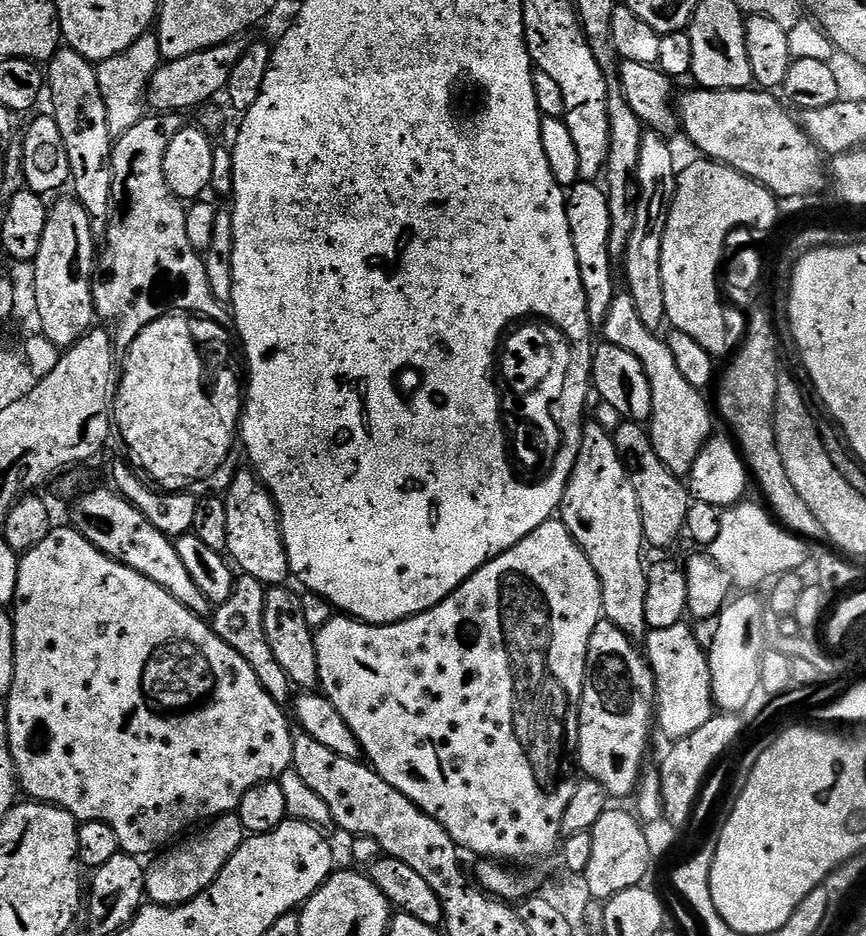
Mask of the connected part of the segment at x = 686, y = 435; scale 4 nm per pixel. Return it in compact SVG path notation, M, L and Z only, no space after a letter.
M617 291L615 298L612 299L612 301L610 302L610 310L606 314L606 322L602 326L602 332L604 332L603 339L607 341L607 343L613 344L614 346L622 346L622 350L630 350L638 358L638 362L642 362L642 370L646 370L646 378L650 382L650 398L652 399L652 418L650 421L650 435L652 438L652 445L654 446L654 454L658 454L658 458L662 458L662 463L665 464L666 470L670 470L674 473L674 475L681 478L687 477L691 468L694 466L695 459L698 458L700 451L702 451L704 448L704 444L707 443L707 441L710 439L714 432L714 429L712 429L713 409L710 407L710 404L710 409L708 409L708 404L706 401L704 401L705 393L699 388L690 386L690 382L686 382L686 378L680 373L680 371L678 370L678 366L676 365L676 363L674 363L674 354L670 354L667 339L660 337L659 340L659 338L656 337L657 333L653 331L653 329L648 328L646 324L642 322L642 318L638 318L638 306L634 306L634 298L631 294L628 293L628 291Z

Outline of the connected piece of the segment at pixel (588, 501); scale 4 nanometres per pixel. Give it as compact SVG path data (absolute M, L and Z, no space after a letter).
M588 422L584 425L584 433L582 434L582 444L578 450L578 458L574 462L574 470L568 479L568 485L564 491L564 497L558 509L559 519L564 521L566 530L570 530L570 534L578 542L578 546L586 554L586 558L590 558L590 566L594 566L594 574L598 574L598 582L602 586L602 606L604 607L603 619L608 620L614 626L618 626L618 630L622 630L629 636L633 642L640 642L645 639L646 629L648 624L646 622L646 588L647 588L647 574L646 561L643 556L646 553L646 545L644 542L644 535L642 534L642 514L638 510L638 494L634 494L634 486L630 486L630 478L628 471L624 465L624 460L618 458L618 450L612 441L611 431L608 431L597 422Z

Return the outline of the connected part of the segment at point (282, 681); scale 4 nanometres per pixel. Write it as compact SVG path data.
M241 575L232 585L230 598L226 598L226 602L215 605L210 623L218 638L222 638L222 642L226 642L230 650L238 650L238 654L246 658L246 666L254 670L258 682L262 682L262 690L266 690L266 694L270 694L270 698L274 698L276 704L284 706L287 705L288 699L288 703L293 699L294 686L286 670L282 670L282 666L278 666L277 660L274 659L274 650L270 650L270 642L266 642L265 610L266 586L258 582L258 578Z

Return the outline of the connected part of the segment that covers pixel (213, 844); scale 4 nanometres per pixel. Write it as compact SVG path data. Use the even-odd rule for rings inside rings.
M236 814L217 816L215 820L201 827L200 830L197 836L189 835L184 838L189 838L189 840L181 839L175 846L161 851L151 861L153 864L149 863L145 867L144 894L151 903L165 904L166 907L173 908L175 904L185 904L198 894L202 894L211 886L214 878L222 874L222 866L230 862L234 850L238 850L238 846L242 846L242 842L246 839L242 822L239 815Z

